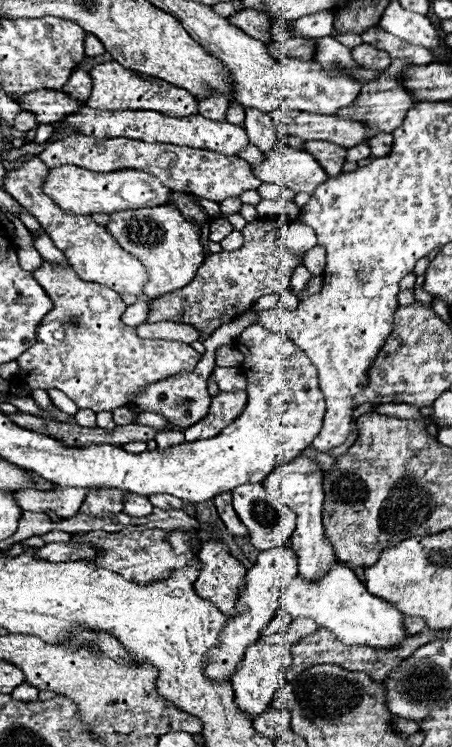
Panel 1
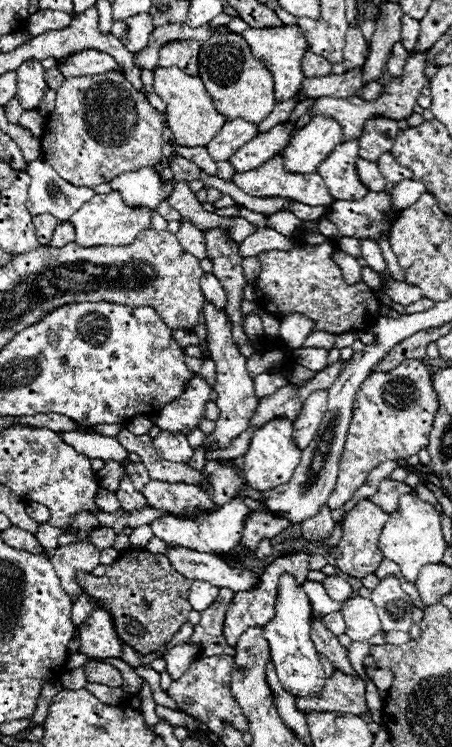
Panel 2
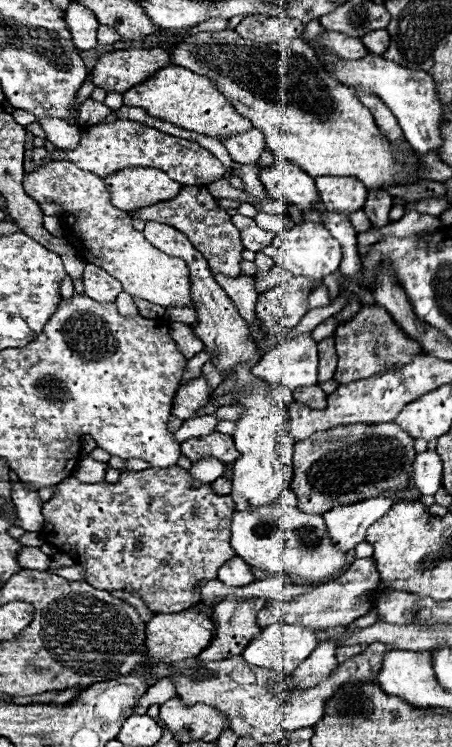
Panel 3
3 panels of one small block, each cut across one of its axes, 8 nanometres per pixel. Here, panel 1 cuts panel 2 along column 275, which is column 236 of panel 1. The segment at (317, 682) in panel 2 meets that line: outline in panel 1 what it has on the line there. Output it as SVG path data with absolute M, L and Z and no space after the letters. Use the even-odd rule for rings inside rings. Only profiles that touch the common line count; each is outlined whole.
M290 546L260 552L256 564L244 576L246 586L238 600L238 616L228 618L228 624L220 634L220 646L210 650L210 662L208 662L208 670L206 670L208 678L212 678L212 680L230 680L232 678L238 664L242 662L244 650L252 642L258 640L260 630L266 628L268 622L274 618L274 614L280 610L280 594L284 590L284 584L288 584L296 576L298 576L298 556Z

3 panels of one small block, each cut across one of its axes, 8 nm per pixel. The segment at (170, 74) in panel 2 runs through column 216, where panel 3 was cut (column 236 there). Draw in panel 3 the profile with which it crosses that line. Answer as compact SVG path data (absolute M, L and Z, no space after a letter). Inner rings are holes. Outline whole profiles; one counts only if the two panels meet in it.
M166 66L158 72L154 72L148 80L140 82L138 86L132 86L122 96L124 96L126 106L144 108L154 118L162 118L178 128L206 134L212 138L238 134L238 132L252 128L252 124L248 124L248 120L244 116L236 114L236 110L232 110L232 106L228 106L228 100L220 96L220 92L216 90L216 86L212 84L210 78L198 76L198 74L178 68L178 66Z

